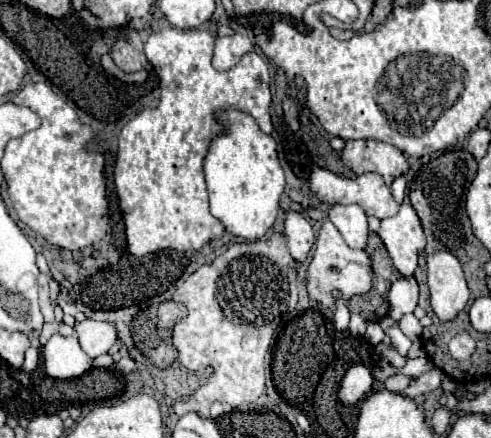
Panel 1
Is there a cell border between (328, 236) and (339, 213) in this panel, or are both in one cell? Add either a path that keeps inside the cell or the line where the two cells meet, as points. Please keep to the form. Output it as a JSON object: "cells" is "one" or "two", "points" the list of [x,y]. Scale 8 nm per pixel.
{"cells":"two","points":[[325,215],[336,226],[338,232],[342,234],[350,248],[365,249]]}

